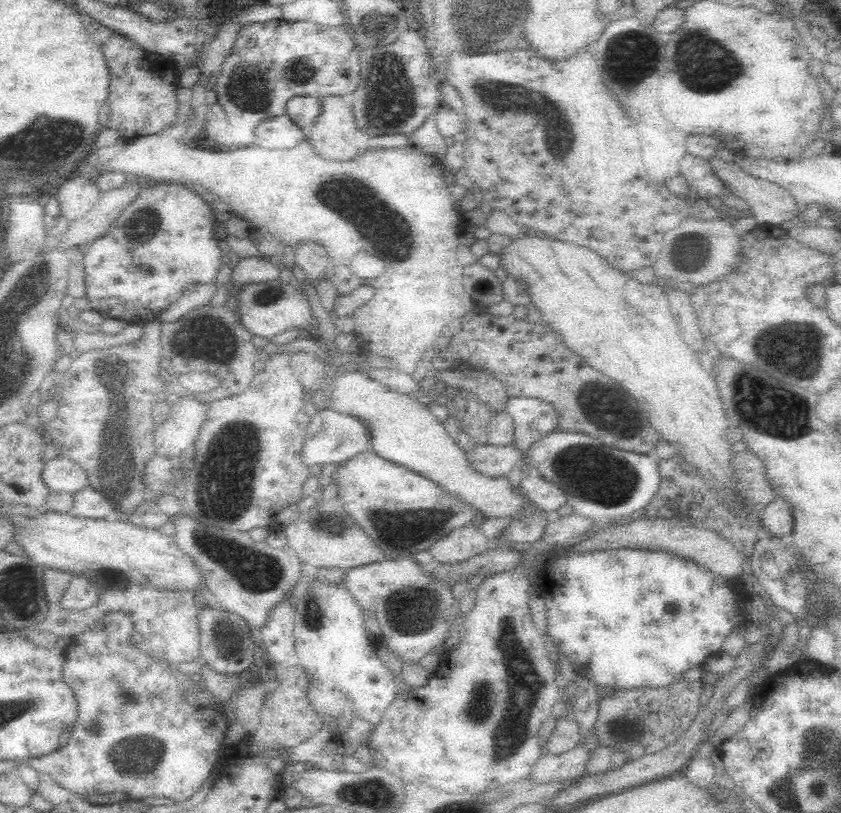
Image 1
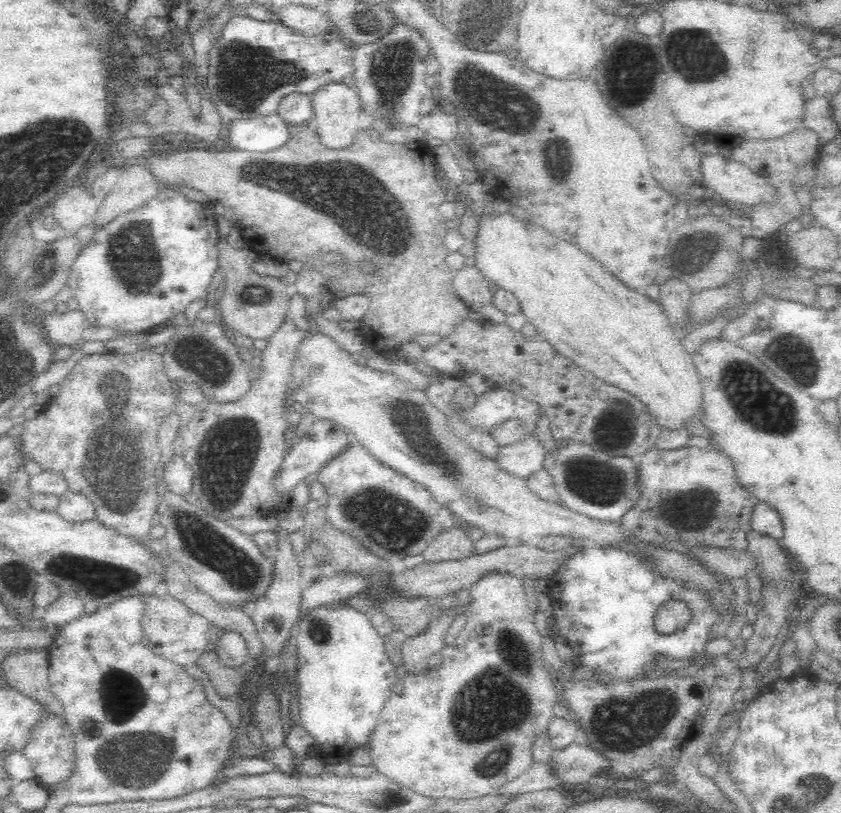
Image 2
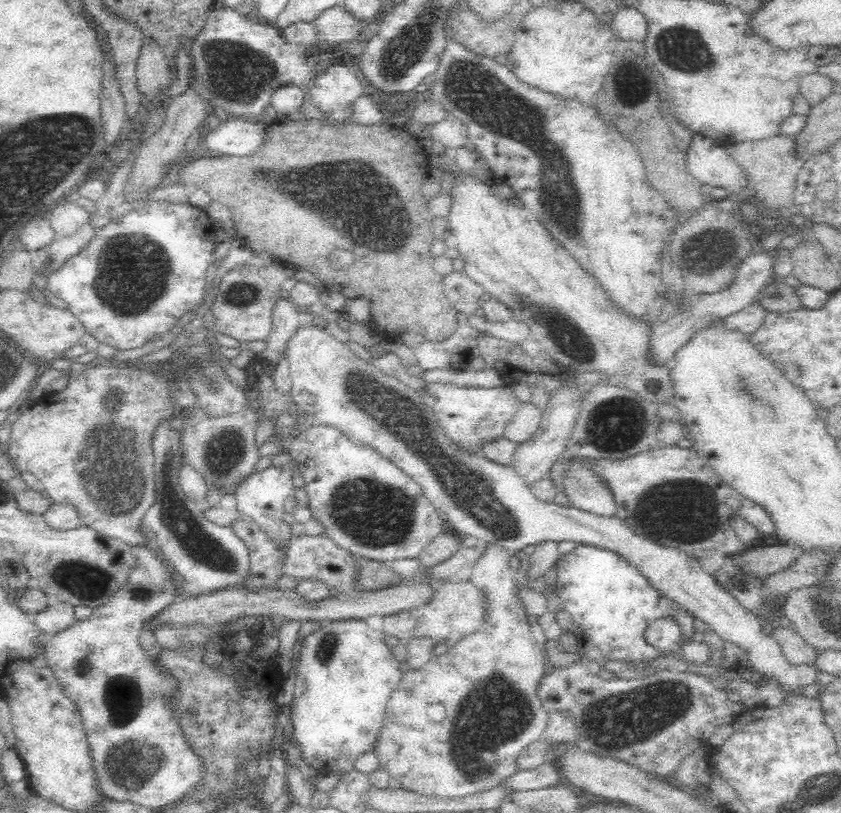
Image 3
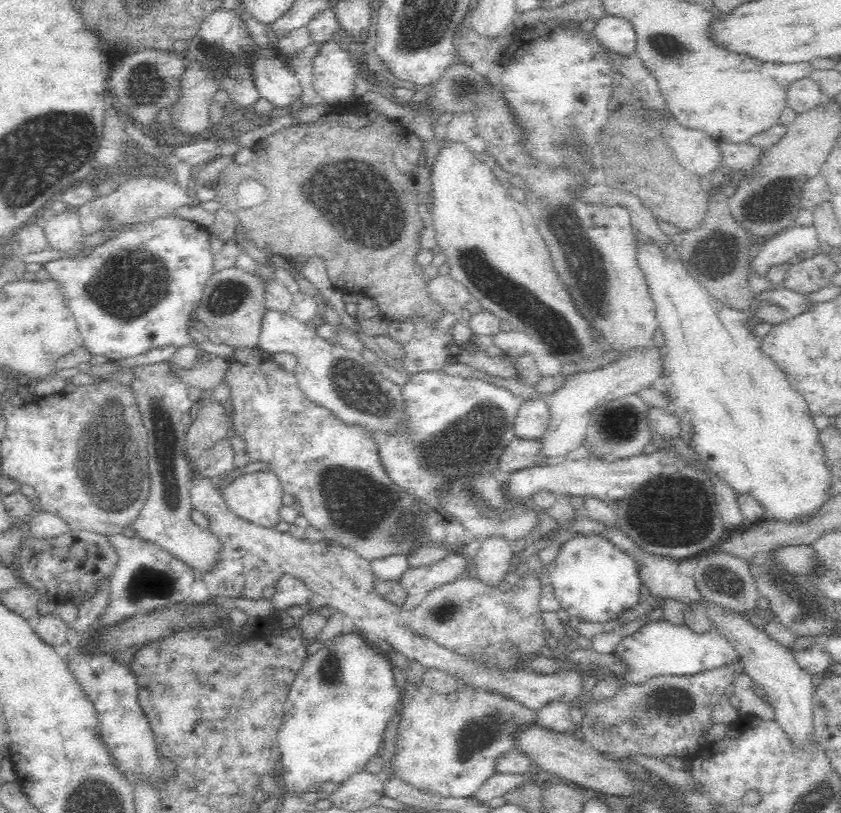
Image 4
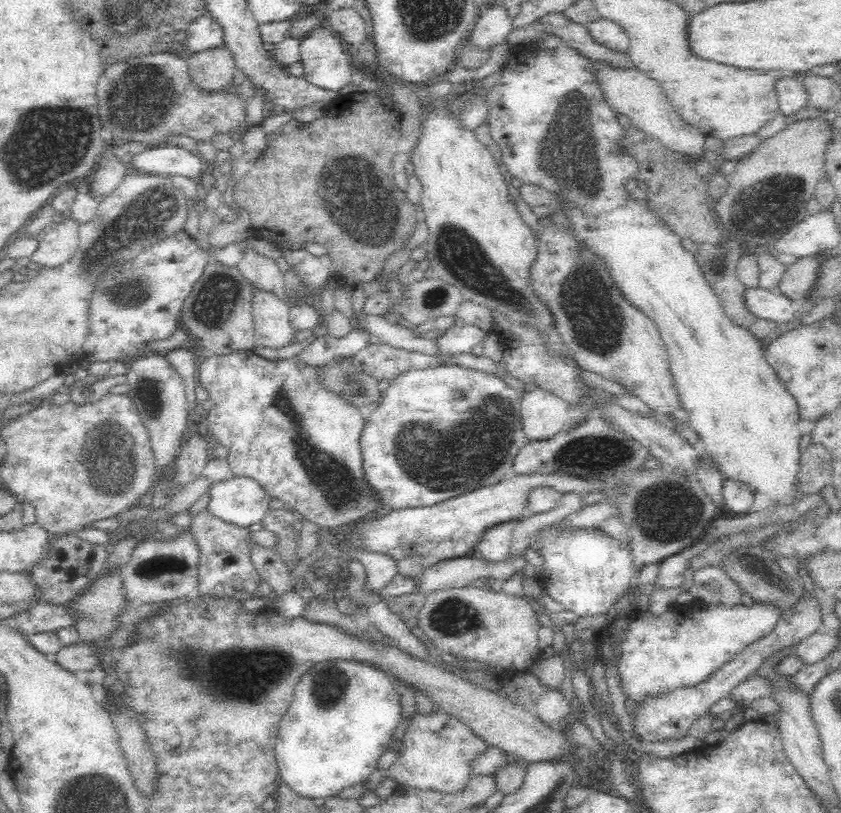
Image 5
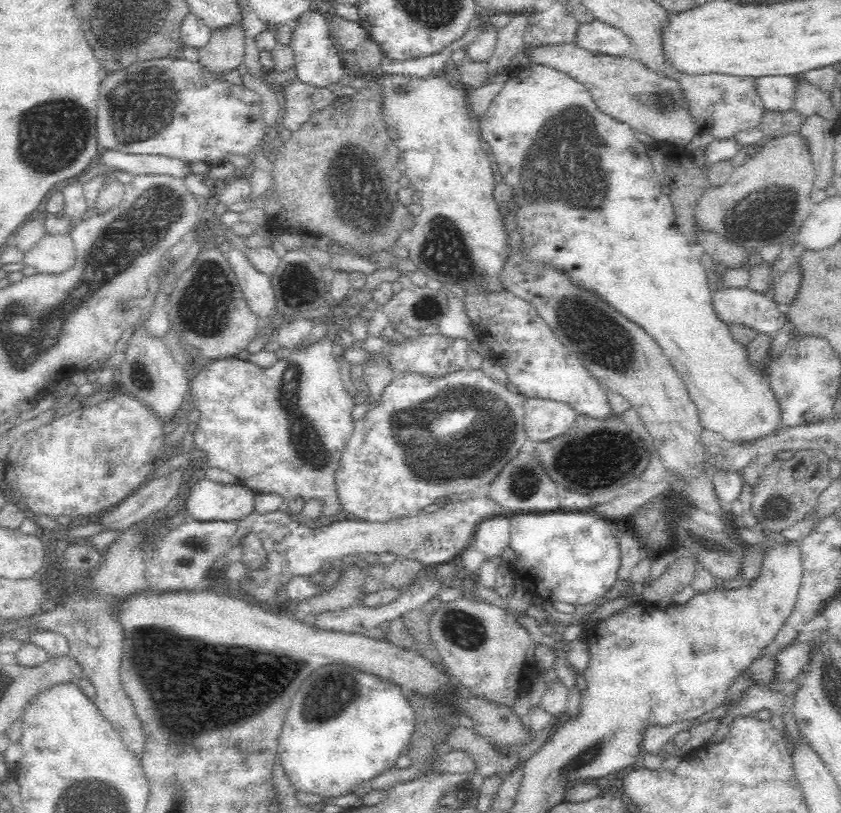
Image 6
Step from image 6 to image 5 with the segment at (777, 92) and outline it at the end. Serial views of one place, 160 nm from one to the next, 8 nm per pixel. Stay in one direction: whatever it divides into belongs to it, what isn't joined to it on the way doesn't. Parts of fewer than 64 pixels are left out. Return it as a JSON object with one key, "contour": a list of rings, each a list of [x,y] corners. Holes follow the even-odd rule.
{"contour":[[[781,78],[776,84],[780,100],[780,112],[791,119],[810,102],[810,93],[804,87],[802,78]]]}

